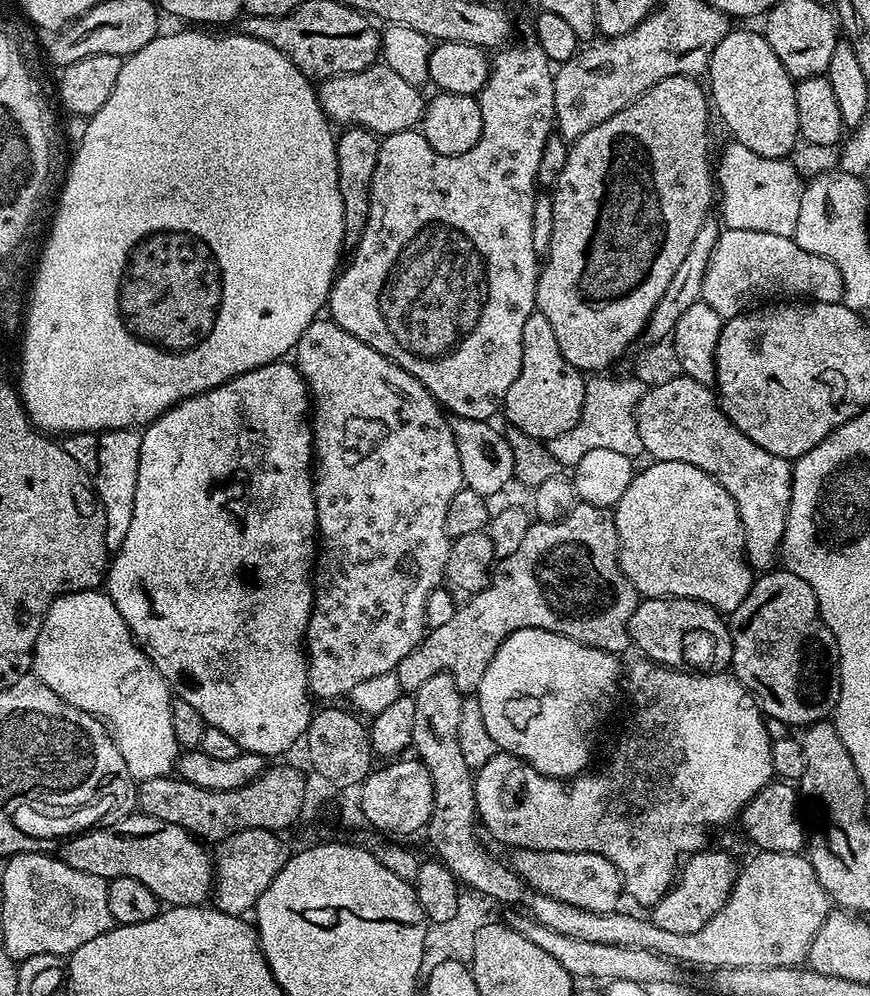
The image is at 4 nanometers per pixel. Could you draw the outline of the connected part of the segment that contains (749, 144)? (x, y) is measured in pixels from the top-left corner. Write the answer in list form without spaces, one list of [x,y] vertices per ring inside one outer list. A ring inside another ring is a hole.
[[[746,29],[729,30],[714,46],[714,54],[710,58],[706,69],[706,88],[710,93],[714,112],[724,119],[728,132],[733,141],[741,143],[754,153],[764,158],[783,160],[800,140],[800,127],[798,126],[798,102],[796,101],[796,84],[792,75],[778,62],[778,54],[770,50],[770,42],[759,32],[747,32]]]

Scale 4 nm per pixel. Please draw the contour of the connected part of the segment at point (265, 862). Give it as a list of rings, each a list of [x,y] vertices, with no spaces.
[[[246,829],[219,842],[214,852],[214,907],[219,912],[243,917],[255,909],[266,886],[278,878],[288,861],[290,849],[284,845],[282,837],[275,831]]]

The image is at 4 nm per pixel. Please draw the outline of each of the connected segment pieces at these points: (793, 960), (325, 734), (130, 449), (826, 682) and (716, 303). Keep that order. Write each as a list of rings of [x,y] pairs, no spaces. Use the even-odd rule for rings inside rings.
[[[435,672],[427,682],[422,682],[420,689],[415,692],[414,699],[416,705],[414,706],[414,734],[412,735],[412,748],[415,755],[425,764],[430,770],[430,778],[434,786],[434,806],[432,813],[426,825],[426,833],[428,832],[428,840],[432,843],[432,848],[435,855],[438,857],[441,864],[445,864],[455,875],[457,881],[461,885],[467,886],[473,893],[480,893],[480,895],[487,897],[492,902],[497,900],[502,904],[520,904],[524,899],[529,896],[527,911],[531,917],[542,926],[546,926],[550,930],[558,930],[558,934],[566,934],[570,938],[578,938],[582,942],[602,942],[603,944],[617,944],[618,946],[626,946],[627,948],[641,948],[642,950],[650,950],[654,954],[664,956],[670,961],[679,962],[684,964],[697,964],[700,970],[715,970],[718,968],[777,968],[778,966],[786,966],[787,968],[794,968],[803,965],[808,958],[808,951],[814,942],[814,934],[818,934],[818,930],[822,926],[822,922],[828,916],[830,911],[830,897],[828,891],[822,886],[822,882],[818,878],[818,874],[814,870],[811,860],[807,855],[800,852],[765,852],[763,850],[757,851],[756,857],[749,862],[748,865],[741,867],[736,873],[736,884],[732,888],[730,898],[726,898],[726,902],[722,906],[722,910],[718,910],[718,914],[714,914],[714,918],[710,918],[710,922],[706,922],[706,926],[702,926],[702,930],[698,930],[698,934],[670,934],[670,930],[662,930],[658,926],[654,926],[654,922],[647,915],[644,916],[631,916],[628,912],[617,910],[614,912],[591,912],[590,910],[582,910],[578,906],[570,906],[570,902],[558,902],[558,898],[550,898],[543,896],[540,892],[532,892],[524,880],[517,872],[513,870],[507,863],[504,864],[496,856],[491,856],[488,853],[488,848],[482,841],[476,837],[476,828],[478,829],[478,817],[476,815],[476,781],[474,779],[474,769],[466,766],[466,758],[462,755],[462,745],[458,743],[458,725],[462,719],[462,706],[464,705],[466,696],[465,693],[460,691],[458,682],[454,682],[454,678],[450,678],[450,674],[445,672]]]
[[[324,706],[324,709],[317,709],[312,715],[304,735],[307,742],[307,761],[313,771],[337,788],[354,788],[363,783],[374,766],[374,753],[367,727],[353,711],[332,707],[336,706]]]
[[[128,428],[103,432],[97,437],[98,456],[93,488],[106,514],[106,546],[110,552],[120,548],[122,539],[130,530],[137,490],[138,463],[141,458],[141,438],[142,434],[137,429]]]
[[[768,570],[753,579],[742,606],[730,614],[732,629],[731,675],[756,699],[765,717],[788,724],[789,729],[803,730],[809,724],[829,719],[835,713],[840,693],[840,666],[836,655],[836,639],[820,617],[814,590],[787,570]]]
[[[725,227],[714,246],[710,266],[706,266],[706,278],[702,278],[700,298],[706,302],[706,306],[718,310],[720,316],[727,318],[739,316],[740,313],[749,311],[757,302],[764,302],[769,298],[803,298],[817,304],[839,304],[844,299],[844,283],[838,266],[830,258],[822,258],[818,254],[810,254],[810,250],[802,250],[802,246],[798,246],[793,237]]]

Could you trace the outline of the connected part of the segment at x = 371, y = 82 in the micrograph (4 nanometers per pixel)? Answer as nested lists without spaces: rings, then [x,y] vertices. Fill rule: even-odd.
[[[377,62],[371,64],[361,72],[351,72],[341,76],[330,76],[326,80],[319,81],[318,95],[322,110],[328,115],[329,121],[340,126],[355,126],[365,128],[383,138],[395,132],[406,132],[415,129],[423,121],[426,107],[425,97],[420,97],[421,89],[417,85],[404,81],[402,74],[390,70],[387,64]]]

